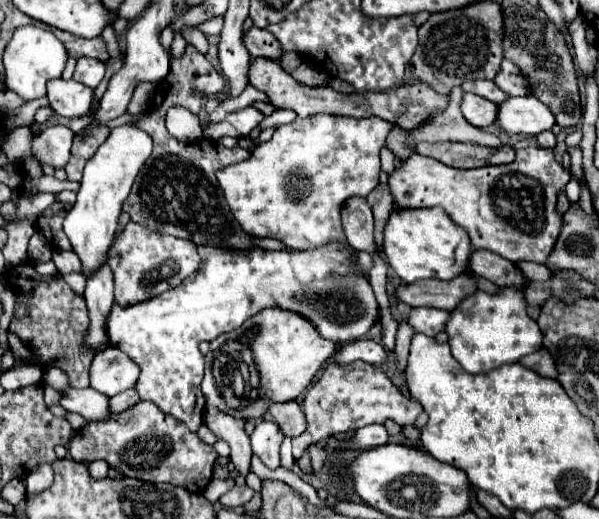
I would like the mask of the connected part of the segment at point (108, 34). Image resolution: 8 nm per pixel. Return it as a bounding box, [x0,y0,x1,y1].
[101,26,122,59]

